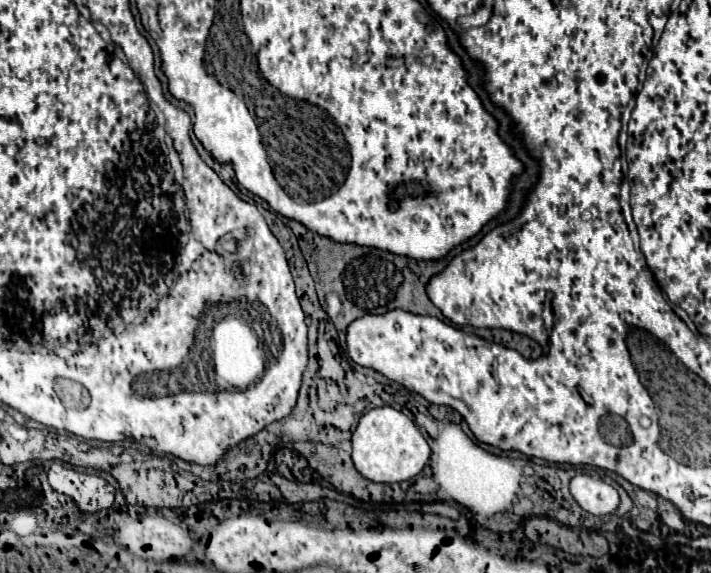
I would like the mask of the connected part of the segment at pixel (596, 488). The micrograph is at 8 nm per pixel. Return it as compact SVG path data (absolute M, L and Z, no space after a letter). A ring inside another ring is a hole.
M578 474L570 481L574 501L592 515L608 515L618 509L618 491L598 476Z

